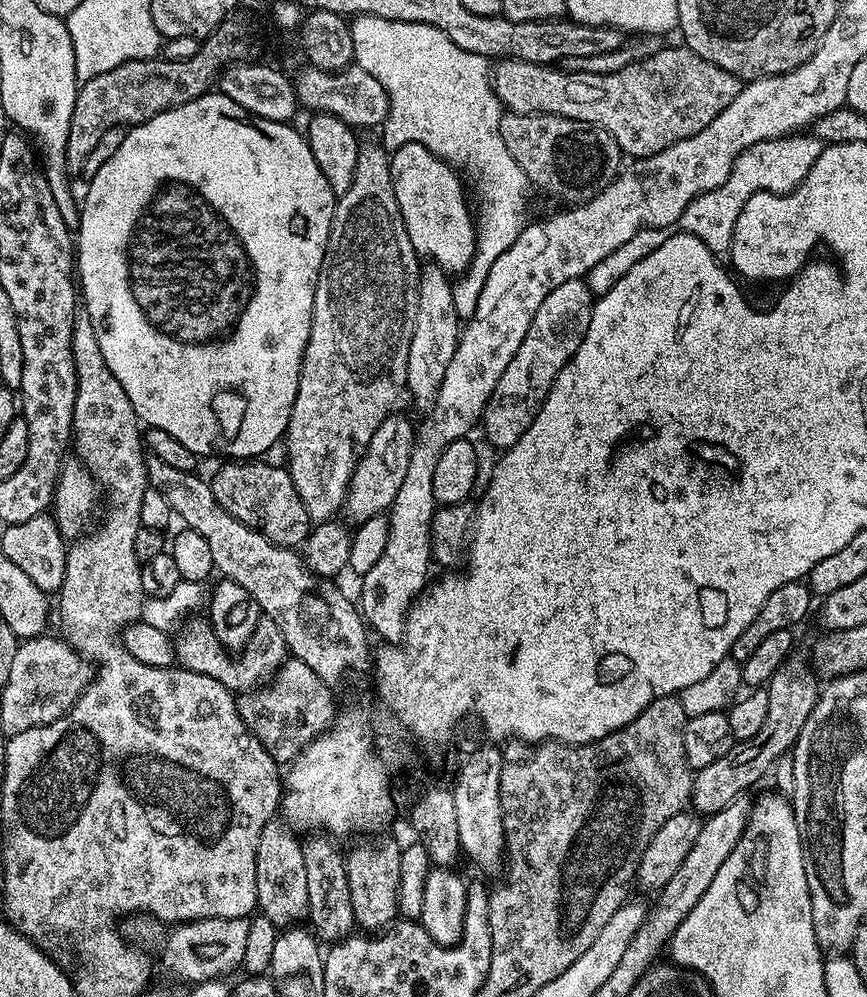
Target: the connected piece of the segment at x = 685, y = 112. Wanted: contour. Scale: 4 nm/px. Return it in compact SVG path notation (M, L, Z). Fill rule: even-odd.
M662 46L658 54L627 64L614 74L568 73L559 66L501 59L491 69L490 81L509 112L541 112L596 124L616 139L625 157L653 156L706 130L738 98L742 87L742 81L722 66L706 62L687 46L679 47Z

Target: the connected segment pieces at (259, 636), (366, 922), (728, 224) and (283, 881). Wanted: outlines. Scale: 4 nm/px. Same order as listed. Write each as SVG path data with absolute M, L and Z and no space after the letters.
M200 618L193 628L179 632L177 631L174 636L176 664L181 668L189 668L191 672L206 674L206 678L214 678L222 682L222 686L237 693L250 692L267 684L290 656L286 638L282 638L282 630L278 630L276 623L267 618L262 618L258 626L254 626L254 634L250 634L246 646L237 655L240 656L237 660L228 657L231 655L220 645L207 619Z
M368 840L347 849L344 865L346 882L350 882L350 906L354 906L356 923L365 933L379 933L397 919L401 851L401 845L392 840Z
M793 134L778 140L767 140L750 146L737 158L732 173L720 186L704 192L694 198L681 214L678 224L683 231L694 234L718 258L731 253L734 226L738 222L738 214L742 214L742 206L755 192L792 192L803 184L806 174L810 174L810 166L818 162L818 154L822 154L825 143L815 134Z
M273 818L262 830L256 851L256 903L259 911L277 926L292 926L308 915L304 846L297 833Z

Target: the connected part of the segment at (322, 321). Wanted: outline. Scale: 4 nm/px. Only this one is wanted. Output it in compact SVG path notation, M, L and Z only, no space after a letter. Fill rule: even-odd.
M367 142L361 143L358 150L358 162L354 165L354 182L350 182L350 190L346 190L346 194L342 194L338 197L336 202L336 213L332 219L332 225L330 226L330 234L328 235L328 245L324 251L324 261L320 267L320 273L318 274L318 282L316 283L316 293L314 294L314 306L312 307L312 325L310 326L310 338L308 339L308 345L304 351L304 357L302 358L302 366L300 367L300 381L298 382L298 394L294 398L294 406L292 407L292 413L288 419L288 431L286 433L286 444L288 440L288 461L286 461L286 467L290 478L294 482L294 490L298 490L298 498L302 498L302 506L306 506L306 514L309 521L312 522L328 522L333 519L332 516L341 511L344 506L344 499L348 493L348 487L350 486L350 478L354 474L354 470L358 466L360 461L360 455L366 450L366 446L370 446L370 438L374 438L374 430L378 430L378 426L382 426L382 422L393 411L392 408L396 404L396 399L399 398L400 392L405 391L406 388L406 358L410 358L410 338L414 338L414 322L416 321L416 307L418 306L418 294L416 293L416 285L420 282L420 270L422 267L421 257L416 255L414 246L410 242L410 234L406 234L406 226L402 222L402 214L398 210L398 202L396 201L396 195L394 194L394 186L392 185L392 165L390 163L389 153L379 143L367 144Z

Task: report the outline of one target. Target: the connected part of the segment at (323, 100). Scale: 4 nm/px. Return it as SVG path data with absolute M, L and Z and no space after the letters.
M304 66L300 73L294 76L296 98L301 105L313 108L313 113L325 112L334 118L342 118L342 122L351 128L379 129L388 116L388 95L374 78L374 74L366 74L366 70L355 66L344 68L341 72L327 72L311 66Z

